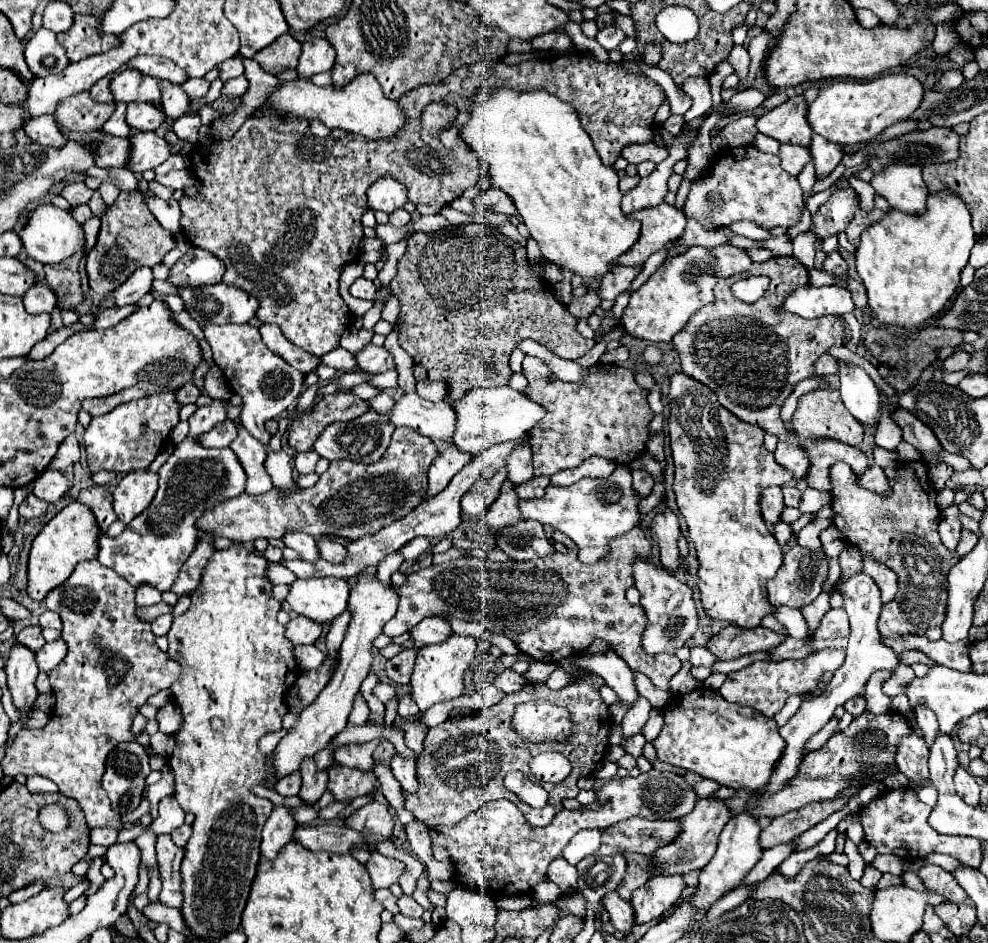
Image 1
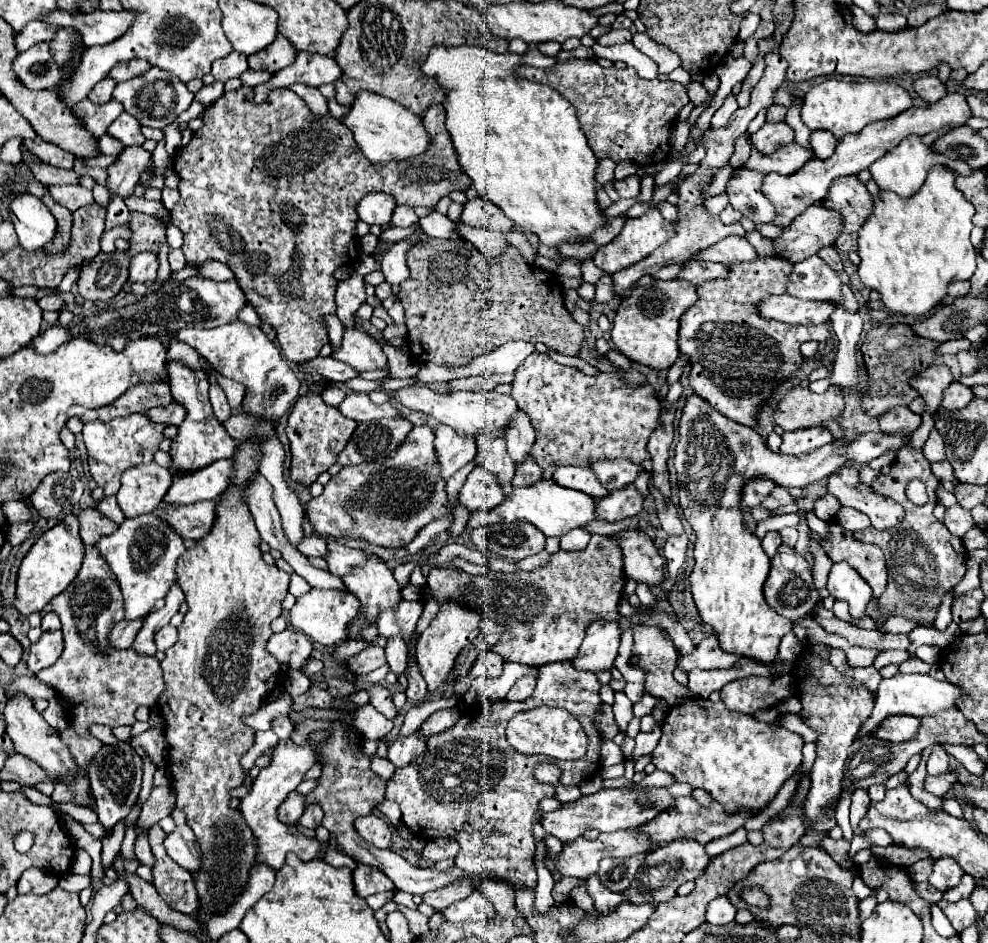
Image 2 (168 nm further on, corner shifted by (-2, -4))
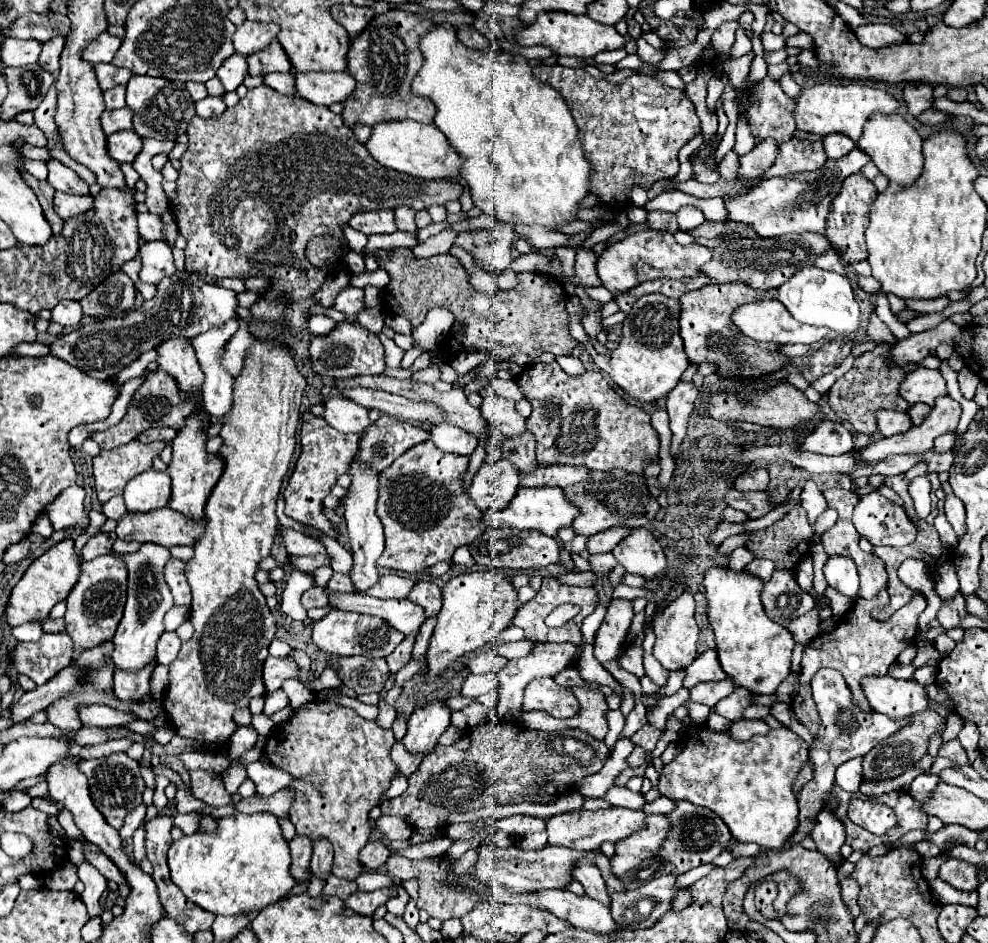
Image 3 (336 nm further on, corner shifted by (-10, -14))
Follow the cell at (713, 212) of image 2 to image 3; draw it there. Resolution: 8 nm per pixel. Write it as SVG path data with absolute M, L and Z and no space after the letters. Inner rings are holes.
M793 137L785 143L779 143L779 155L763 177L785 177L795 171L817 171L825 165L825 161L827 153L821 141Z

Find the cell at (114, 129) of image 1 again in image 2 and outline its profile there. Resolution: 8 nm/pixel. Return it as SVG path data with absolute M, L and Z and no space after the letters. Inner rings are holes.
M105 133L101 139L99 139L99 145L101 145L101 151L105 155L117 155L121 149L123 149L123 143L115 137L111 137L109 133Z

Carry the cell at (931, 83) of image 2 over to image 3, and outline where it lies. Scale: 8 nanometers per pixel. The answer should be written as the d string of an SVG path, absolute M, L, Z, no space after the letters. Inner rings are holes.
M915 83L915 85L907 85L903 89L903 99L907 103L907 111L917 117L919 113L923 113L925 109L931 107L933 101L933 89L927 83Z

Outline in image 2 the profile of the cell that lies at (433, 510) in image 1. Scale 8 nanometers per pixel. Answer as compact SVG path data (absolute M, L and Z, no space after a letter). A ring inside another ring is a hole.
M339 541L329 543L329 557L325 557L329 563L329 573L335 577L345 577L349 575L355 567L365 565L369 561L369 555L363 549L353 549L345 547Z

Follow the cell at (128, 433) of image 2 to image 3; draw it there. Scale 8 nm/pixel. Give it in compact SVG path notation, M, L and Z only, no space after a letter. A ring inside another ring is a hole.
M127 443L113 451L101 451L93 459L93 477L99 503L109 501L115 495L123 495L123 489L129 479L147 471L153 457L163 451L165 443Z

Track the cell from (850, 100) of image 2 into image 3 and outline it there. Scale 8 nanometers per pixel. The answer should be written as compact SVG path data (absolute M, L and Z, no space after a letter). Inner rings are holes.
M849 83L849 85L813 85L805 87L799 91L799 97L795 101L793 109L793 119L797 123L799 131L807 133L817 133L817 135L829 135L829 133L843 133L849 135L853 141L861 137L865 119L873 111L883 111L883 113L895 113L899 109L899 103L883 89L859 85L859 83Z

